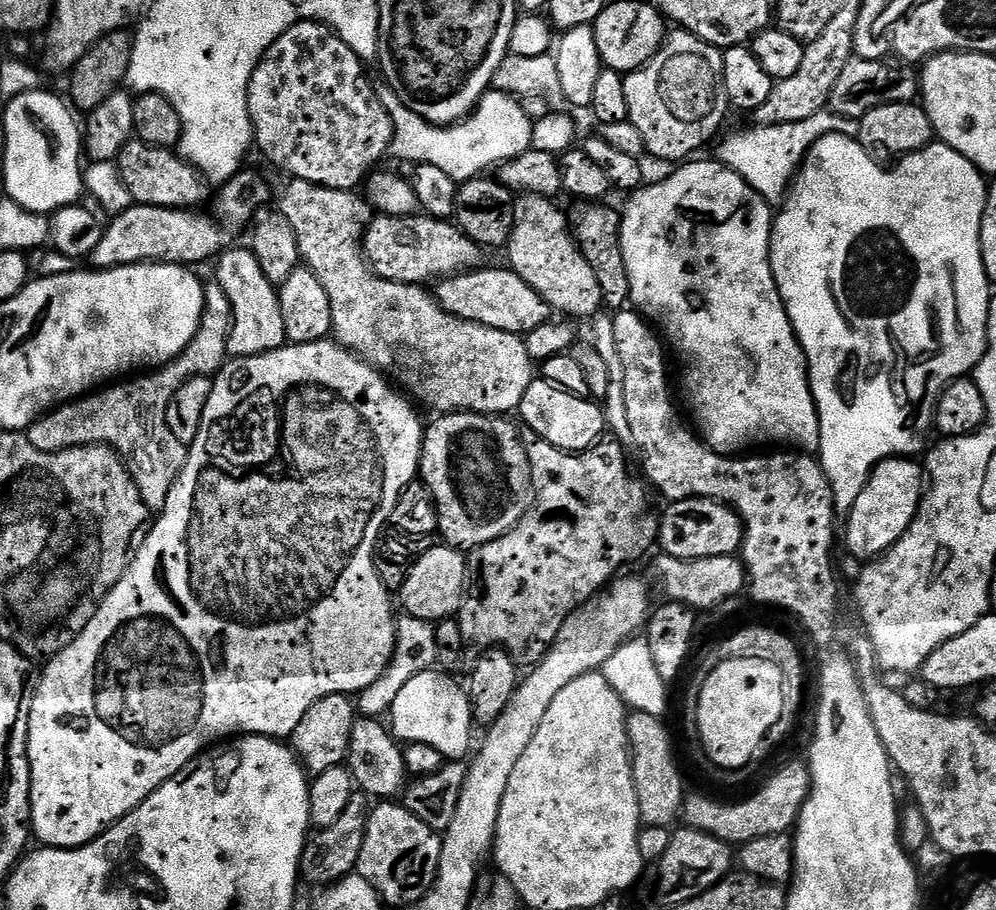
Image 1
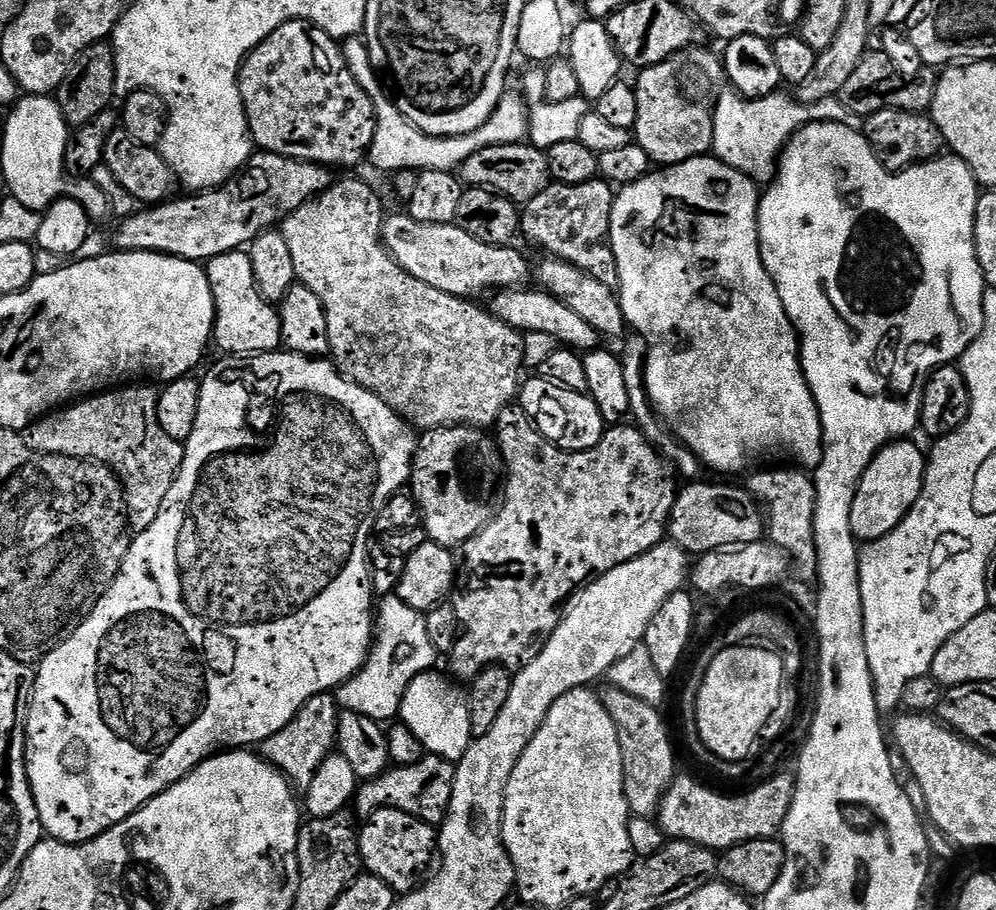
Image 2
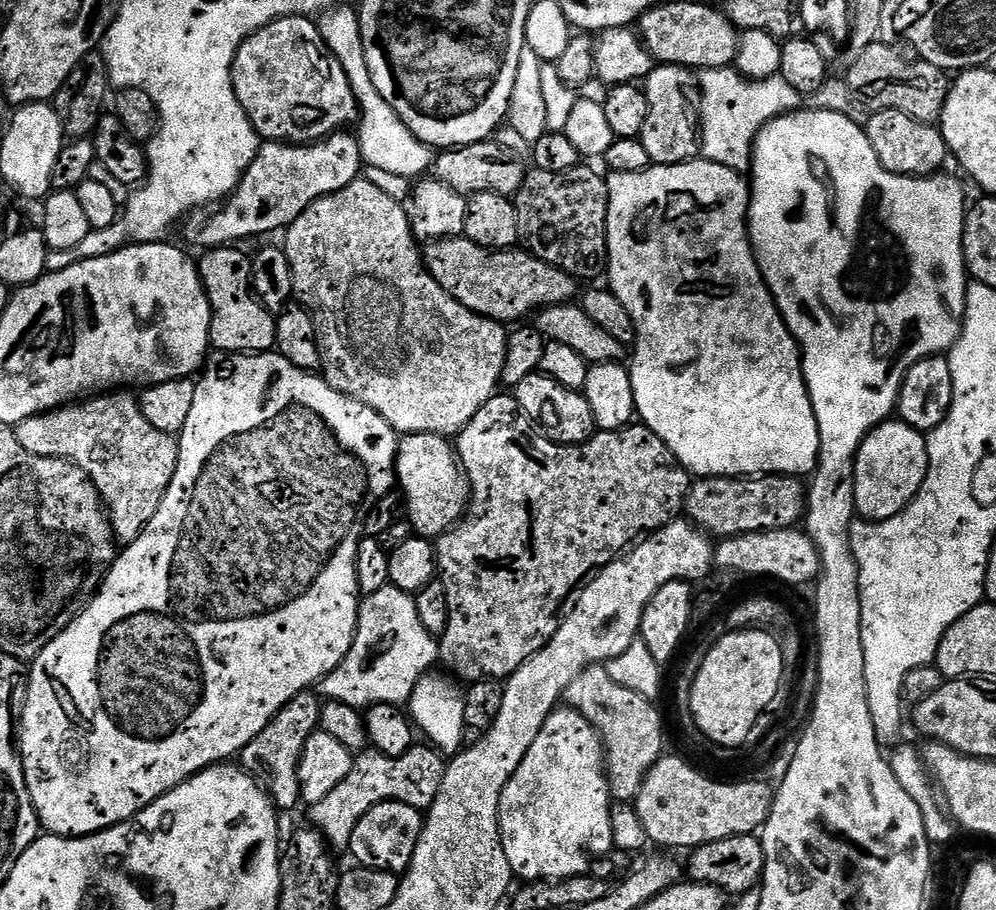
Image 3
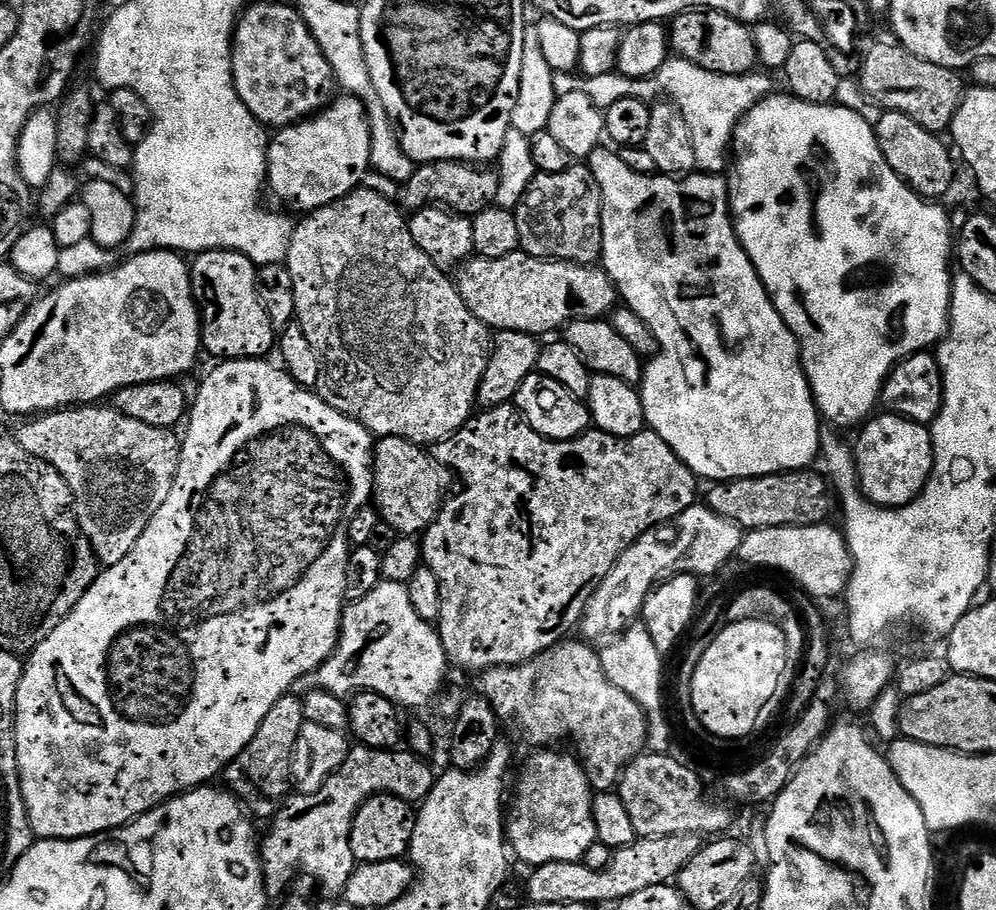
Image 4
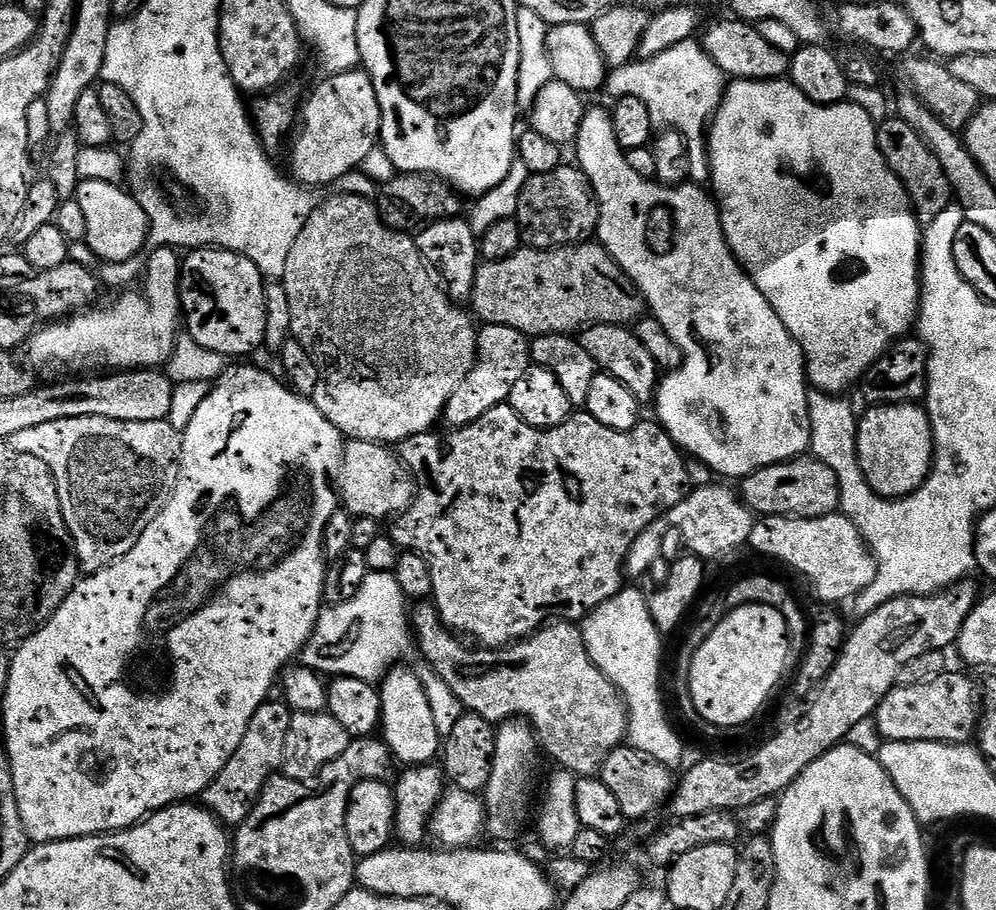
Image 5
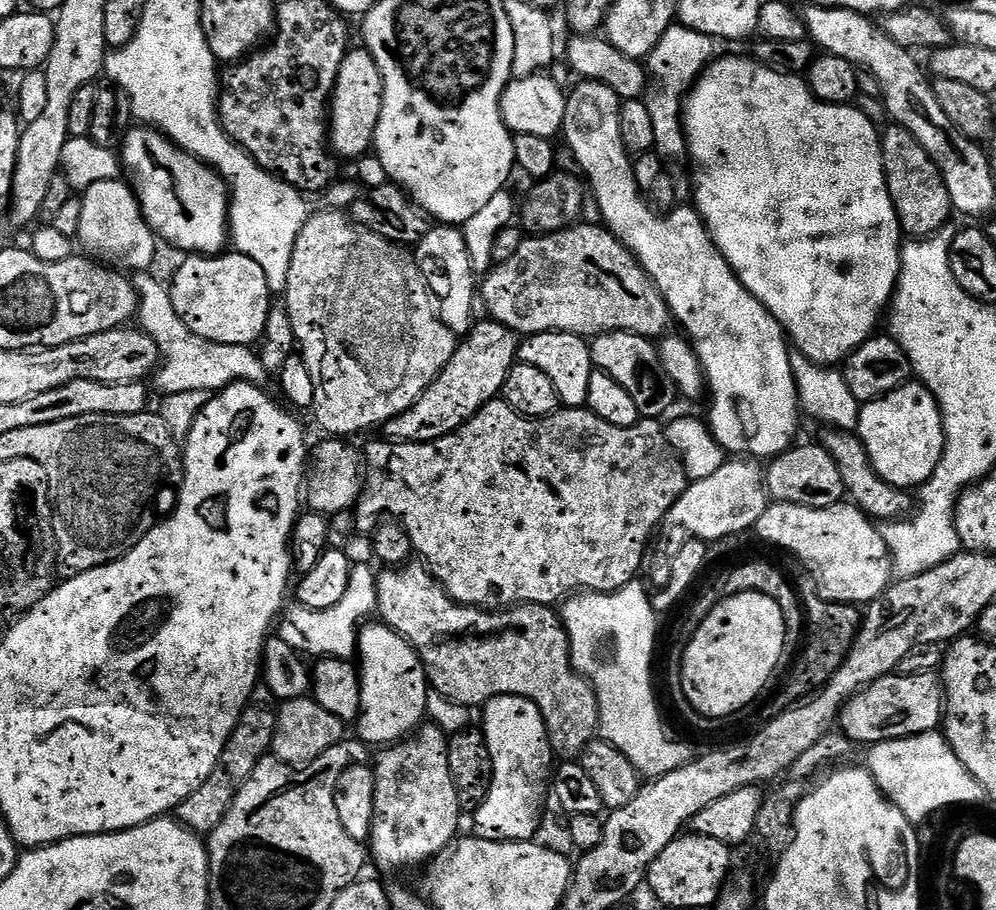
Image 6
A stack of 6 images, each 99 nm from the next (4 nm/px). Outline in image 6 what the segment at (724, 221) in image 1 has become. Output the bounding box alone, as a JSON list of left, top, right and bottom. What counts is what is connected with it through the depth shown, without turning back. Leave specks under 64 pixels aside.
[562,79,802,458]

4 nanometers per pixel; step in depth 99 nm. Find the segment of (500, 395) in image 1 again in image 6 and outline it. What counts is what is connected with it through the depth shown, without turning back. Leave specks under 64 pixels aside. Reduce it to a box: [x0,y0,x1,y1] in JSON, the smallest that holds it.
[282,210,458,438]

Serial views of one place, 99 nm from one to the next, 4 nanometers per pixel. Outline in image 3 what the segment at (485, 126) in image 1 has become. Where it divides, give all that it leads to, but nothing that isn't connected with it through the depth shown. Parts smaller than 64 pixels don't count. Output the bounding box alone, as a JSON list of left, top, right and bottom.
[318,6,434,178]

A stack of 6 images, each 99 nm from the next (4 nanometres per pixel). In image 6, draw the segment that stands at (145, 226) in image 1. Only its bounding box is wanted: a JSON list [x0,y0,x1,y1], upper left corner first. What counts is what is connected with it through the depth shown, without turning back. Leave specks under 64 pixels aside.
[330,46,382,158]

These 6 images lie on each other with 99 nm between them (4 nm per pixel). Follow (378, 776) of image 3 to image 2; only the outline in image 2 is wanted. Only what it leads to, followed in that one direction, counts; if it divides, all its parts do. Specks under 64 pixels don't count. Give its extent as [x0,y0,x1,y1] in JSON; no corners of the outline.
[354,755,456,826]

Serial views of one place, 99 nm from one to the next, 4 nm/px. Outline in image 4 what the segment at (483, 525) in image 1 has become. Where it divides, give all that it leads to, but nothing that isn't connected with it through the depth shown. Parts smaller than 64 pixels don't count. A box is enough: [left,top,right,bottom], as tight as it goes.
[372,436,446,538]

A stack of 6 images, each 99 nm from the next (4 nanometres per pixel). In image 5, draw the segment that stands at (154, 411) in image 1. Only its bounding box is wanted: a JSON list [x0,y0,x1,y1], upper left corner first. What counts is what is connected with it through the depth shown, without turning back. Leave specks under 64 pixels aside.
[10,418,184,574]

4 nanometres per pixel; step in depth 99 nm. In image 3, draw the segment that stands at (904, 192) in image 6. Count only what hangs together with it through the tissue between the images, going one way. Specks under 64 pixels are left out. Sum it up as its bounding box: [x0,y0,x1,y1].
[866,109,950,176]

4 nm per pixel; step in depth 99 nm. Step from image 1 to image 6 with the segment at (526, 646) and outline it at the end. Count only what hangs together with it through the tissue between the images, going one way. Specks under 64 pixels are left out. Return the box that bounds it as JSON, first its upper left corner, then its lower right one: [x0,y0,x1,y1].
[354,398,690,610]

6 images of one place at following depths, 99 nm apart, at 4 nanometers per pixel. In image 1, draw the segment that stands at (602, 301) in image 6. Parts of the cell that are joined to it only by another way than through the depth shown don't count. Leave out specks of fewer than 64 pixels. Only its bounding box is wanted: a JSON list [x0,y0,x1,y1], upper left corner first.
[362,214,482,285]

